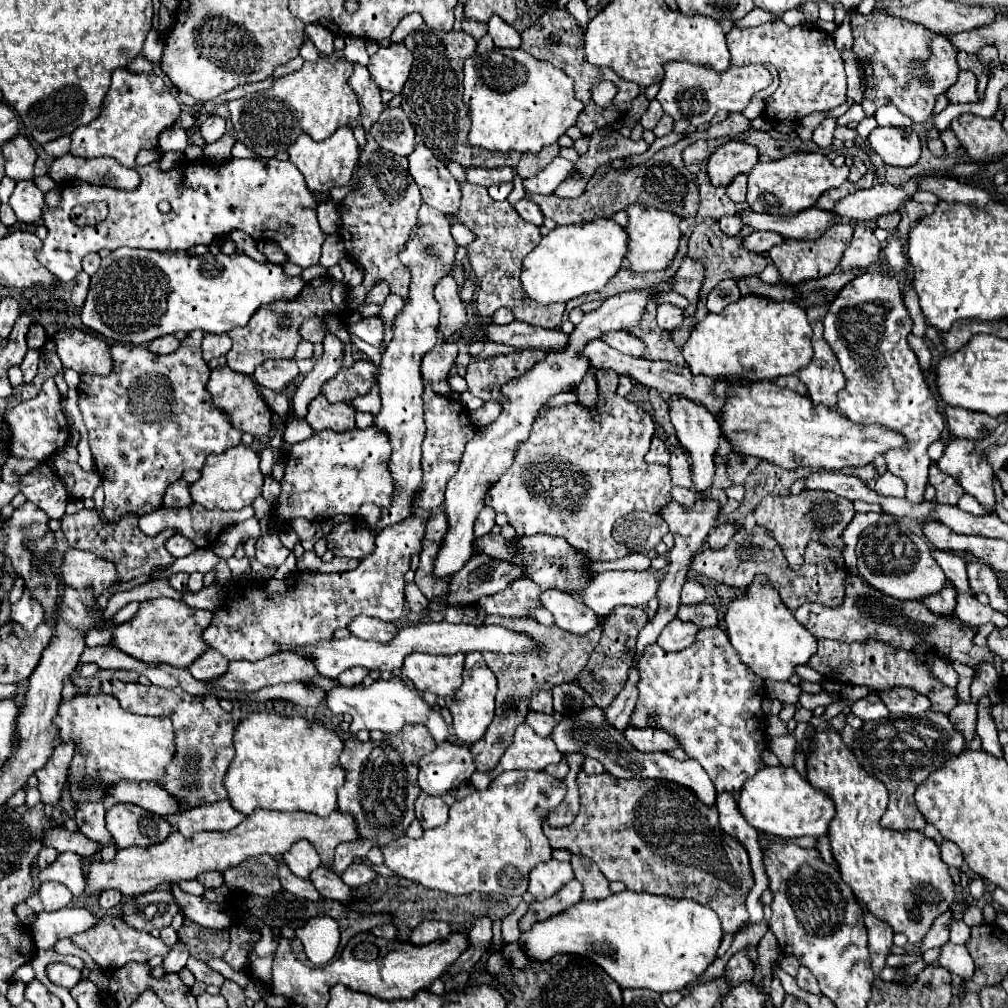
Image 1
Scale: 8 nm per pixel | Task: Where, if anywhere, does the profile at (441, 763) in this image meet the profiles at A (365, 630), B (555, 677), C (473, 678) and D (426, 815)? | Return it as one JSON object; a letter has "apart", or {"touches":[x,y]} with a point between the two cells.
{"A":"apart","B":{"touches":[472,757]},"C":{"touches":[461,743]},"D":{"touches":[431,794]}}

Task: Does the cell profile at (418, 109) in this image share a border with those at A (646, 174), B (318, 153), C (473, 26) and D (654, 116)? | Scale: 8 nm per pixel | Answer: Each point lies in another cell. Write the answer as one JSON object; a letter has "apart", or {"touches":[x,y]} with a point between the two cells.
{"A":"apart","B":"apart","C":{"touches":[469,34]},"D":"apart"}

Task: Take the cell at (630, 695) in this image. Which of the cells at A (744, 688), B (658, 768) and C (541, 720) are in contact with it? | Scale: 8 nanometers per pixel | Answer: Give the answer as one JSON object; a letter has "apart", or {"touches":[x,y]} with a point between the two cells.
{"A":{"touches":[637,692]},"B":{"touches":[607,725]},"C":"apart"}

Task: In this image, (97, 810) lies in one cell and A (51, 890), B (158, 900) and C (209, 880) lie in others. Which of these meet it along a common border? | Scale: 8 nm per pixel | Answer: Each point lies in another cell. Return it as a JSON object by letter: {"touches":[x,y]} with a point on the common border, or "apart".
{"A":"apart","B":"apart","C":"apart"}

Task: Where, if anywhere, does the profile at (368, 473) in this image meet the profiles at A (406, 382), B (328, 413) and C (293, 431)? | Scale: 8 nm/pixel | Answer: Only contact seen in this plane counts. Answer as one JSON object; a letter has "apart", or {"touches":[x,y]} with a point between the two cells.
{"A":{"touches":[386,464]},"B":{"touches":[334,431]},"C":{"touches":[304,440]}}

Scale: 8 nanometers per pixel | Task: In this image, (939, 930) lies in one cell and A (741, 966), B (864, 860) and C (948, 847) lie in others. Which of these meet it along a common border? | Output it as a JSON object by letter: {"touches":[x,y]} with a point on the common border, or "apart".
{"A":"apart","B":{"touches":[931,925]},"C":"apart"}

